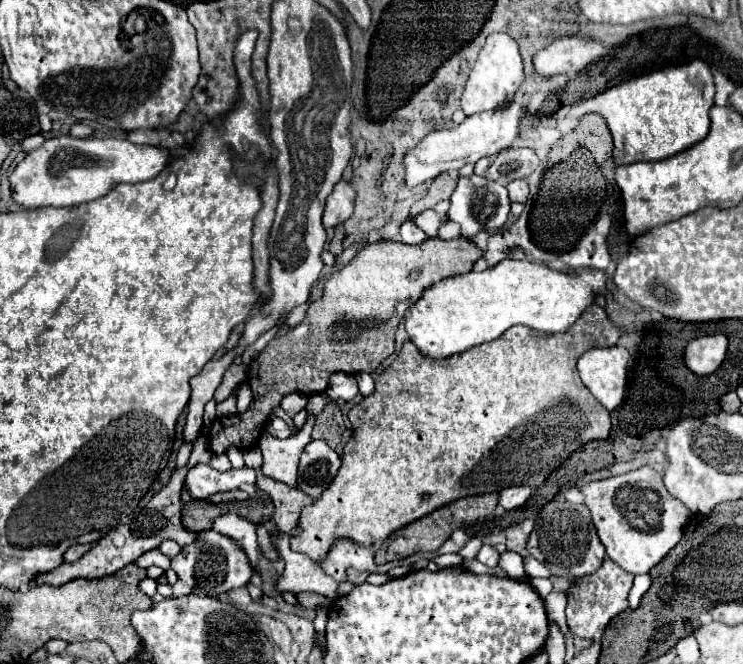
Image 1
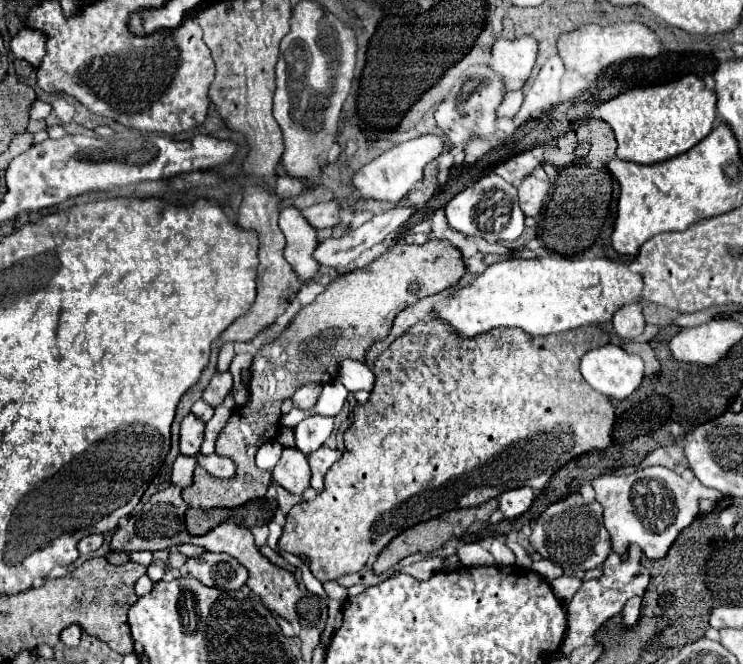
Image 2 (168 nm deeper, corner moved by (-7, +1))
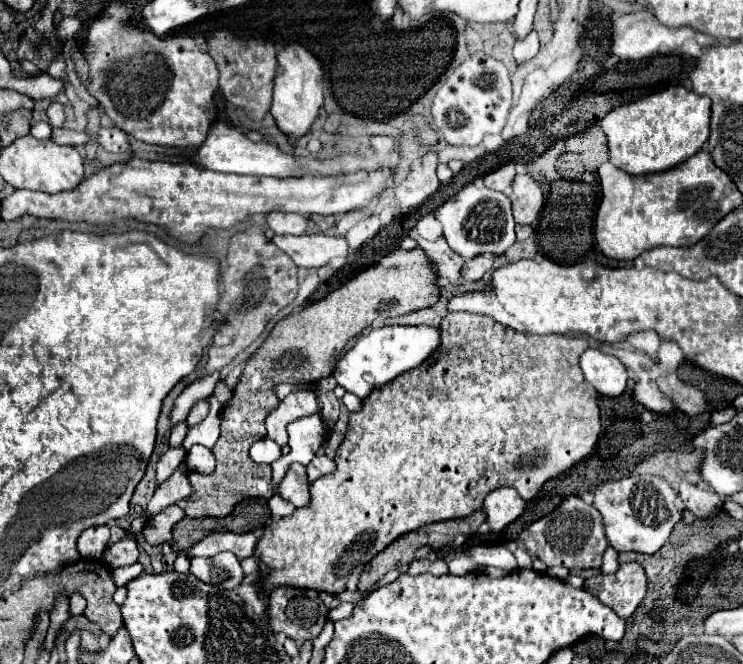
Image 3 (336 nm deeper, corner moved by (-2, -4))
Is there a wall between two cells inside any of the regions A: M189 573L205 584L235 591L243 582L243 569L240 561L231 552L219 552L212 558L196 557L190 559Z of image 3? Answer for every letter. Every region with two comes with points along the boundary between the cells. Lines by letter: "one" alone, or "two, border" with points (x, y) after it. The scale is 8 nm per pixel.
A: one

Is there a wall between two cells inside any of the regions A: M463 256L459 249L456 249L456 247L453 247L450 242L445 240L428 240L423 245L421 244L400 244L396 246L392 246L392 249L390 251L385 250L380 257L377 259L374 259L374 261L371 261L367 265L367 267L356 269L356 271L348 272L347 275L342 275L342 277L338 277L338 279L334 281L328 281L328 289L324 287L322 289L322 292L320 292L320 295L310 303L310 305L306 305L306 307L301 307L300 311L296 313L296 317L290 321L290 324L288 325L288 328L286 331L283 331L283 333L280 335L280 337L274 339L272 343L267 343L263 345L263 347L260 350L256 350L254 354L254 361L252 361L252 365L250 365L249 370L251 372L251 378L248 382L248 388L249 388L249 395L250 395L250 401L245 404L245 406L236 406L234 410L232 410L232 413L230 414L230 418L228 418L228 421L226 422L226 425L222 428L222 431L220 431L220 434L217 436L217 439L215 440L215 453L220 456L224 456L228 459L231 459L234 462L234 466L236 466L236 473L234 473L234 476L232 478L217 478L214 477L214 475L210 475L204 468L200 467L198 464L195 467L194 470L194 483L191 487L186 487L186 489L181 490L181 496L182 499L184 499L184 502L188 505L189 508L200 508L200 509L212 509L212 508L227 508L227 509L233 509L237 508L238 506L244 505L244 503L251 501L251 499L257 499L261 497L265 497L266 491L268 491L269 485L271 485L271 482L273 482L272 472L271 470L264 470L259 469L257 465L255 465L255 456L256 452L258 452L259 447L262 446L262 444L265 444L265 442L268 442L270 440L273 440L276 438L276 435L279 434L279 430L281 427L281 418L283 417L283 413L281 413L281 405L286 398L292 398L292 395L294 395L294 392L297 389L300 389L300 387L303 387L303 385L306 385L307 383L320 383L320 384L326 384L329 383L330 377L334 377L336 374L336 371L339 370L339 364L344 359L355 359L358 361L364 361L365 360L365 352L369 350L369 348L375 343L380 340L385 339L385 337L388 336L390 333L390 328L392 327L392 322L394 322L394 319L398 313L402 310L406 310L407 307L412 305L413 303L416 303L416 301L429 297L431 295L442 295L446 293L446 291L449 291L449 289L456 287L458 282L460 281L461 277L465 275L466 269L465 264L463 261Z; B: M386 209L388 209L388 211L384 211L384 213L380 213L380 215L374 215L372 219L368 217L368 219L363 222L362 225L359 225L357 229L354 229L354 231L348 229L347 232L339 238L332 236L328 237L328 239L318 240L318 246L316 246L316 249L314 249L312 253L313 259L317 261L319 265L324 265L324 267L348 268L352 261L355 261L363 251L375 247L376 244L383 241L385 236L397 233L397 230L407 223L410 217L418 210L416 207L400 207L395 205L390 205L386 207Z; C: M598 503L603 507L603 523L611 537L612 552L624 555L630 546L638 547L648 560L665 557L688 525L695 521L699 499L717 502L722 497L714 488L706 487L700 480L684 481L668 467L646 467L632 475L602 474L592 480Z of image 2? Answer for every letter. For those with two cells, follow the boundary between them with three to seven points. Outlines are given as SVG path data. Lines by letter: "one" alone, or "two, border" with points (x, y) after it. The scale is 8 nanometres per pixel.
A: one
B: one
C: one

